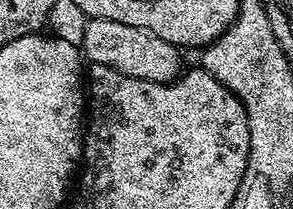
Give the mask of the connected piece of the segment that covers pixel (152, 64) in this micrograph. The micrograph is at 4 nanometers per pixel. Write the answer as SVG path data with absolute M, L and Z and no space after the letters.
M87 18L80 50L93 64L104 64L108 68L116 68L116 72L124 72L124 76L149 82L173 82L184 70L182 58L178 55L181 54L179 47L168 44L168 40L160 40L160 36L152 32L132 28L116 20Z

